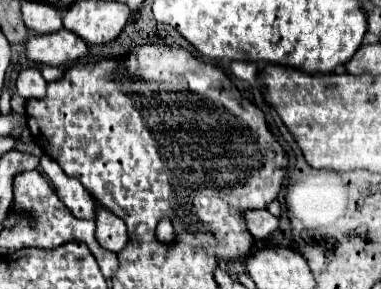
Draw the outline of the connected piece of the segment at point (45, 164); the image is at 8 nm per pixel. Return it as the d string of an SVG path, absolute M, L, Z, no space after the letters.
M48 154L40 158L40 166L50 178L58 198L68 206L68 210L80 218L80 220L92 220L94 218L94 200L92 196L84 190L84 186L76 178L68 178L64 170L54 162Z

